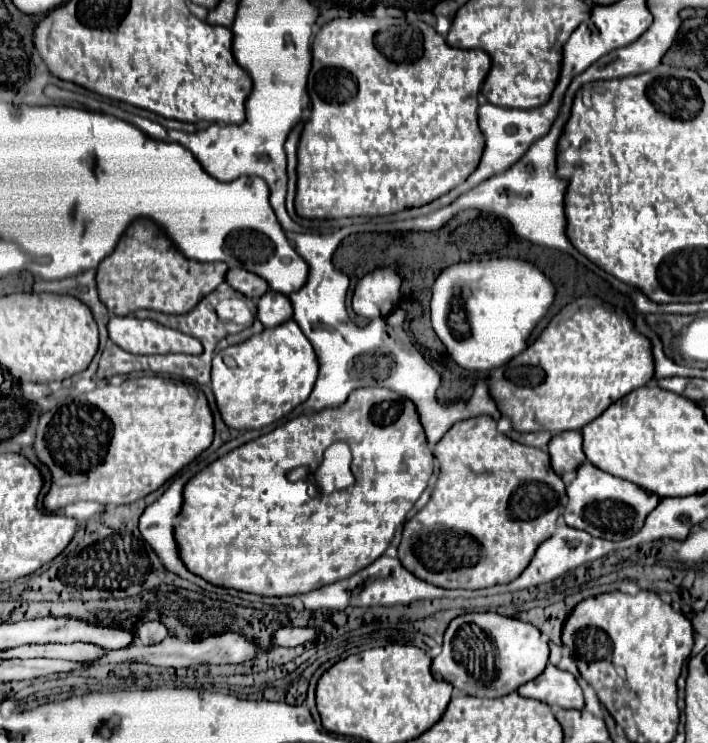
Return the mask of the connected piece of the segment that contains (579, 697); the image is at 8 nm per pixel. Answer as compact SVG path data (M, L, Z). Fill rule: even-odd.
M547 665L545 671L517 689L521 697L537 699L547 705L557 705L561 709L583 709L583 691L569 671L559 671Z

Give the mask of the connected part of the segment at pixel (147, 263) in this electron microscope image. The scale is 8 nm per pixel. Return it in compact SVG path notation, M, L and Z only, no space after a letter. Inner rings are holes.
M137 219L123 233L115 251L97 267L97 291L101 303L115 315L131 315L137 309L179 315L189 313L205 295L215 291L225 281L225 273L225 263L185 259L153 221Z

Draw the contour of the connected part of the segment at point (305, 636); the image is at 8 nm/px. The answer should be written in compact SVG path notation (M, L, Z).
M283 627L277 629L271 637L273 645L277 647L297 647L299 643L307 643L315 637L315 629L301 629L301 627Z

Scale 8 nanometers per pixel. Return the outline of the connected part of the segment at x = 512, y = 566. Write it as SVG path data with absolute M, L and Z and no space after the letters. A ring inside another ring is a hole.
M479 415L479 417L471 417L465 421L459 421L453 425L451 431L447 431L441 441L435 445L433 455L439 459L439 477L433 489L431 499L427 501L427 505L417 511L409 521L405 521L403 525L403 533L401 533L401 543L397 547L397 557L401 561L401 565L413 573L415 577L419 577L421 581L427 581L431 585L443 587L443 589L465 589L465 583L439 583L439 581L481 581L481 589L485 587L493 587L493 585L501 585L501 583L493 583L493 581L513 581L519 573L523 573L523 569L529 565L535 549L553 535L555 527L557 527L557 517L561 515L563 505L567 503L565 497L565 483L559 479L559 475L551 469L551 459L543 449L535 449L535 447L527 447L527 445L519 445L517 441L511 441L509 437L505 437L503 433L497 431L497 423L495 419L487 417L487 415Z

